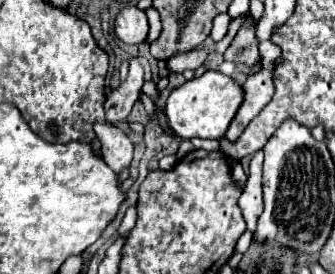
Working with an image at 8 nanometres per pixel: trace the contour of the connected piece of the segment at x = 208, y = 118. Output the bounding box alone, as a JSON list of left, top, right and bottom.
[165,69,243,139]

